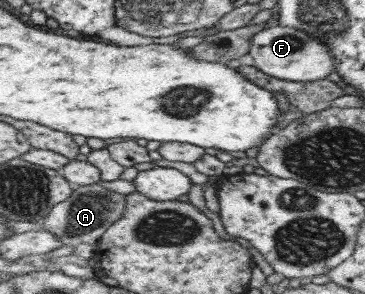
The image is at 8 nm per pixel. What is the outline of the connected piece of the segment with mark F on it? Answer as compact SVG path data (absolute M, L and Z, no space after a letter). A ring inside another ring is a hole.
M280 24L258 32L250 42L248 56L251 56L251 62L258 70L283 81L314 82L336 72L336 61L332 59L330 47L322 39Z

